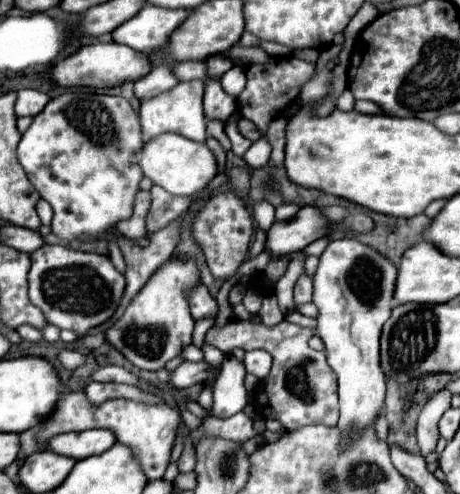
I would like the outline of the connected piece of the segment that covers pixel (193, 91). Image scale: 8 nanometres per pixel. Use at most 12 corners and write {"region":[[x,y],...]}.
{"region":[[180,82],[140,104],[142,140],[206,140],[204,82]]}

